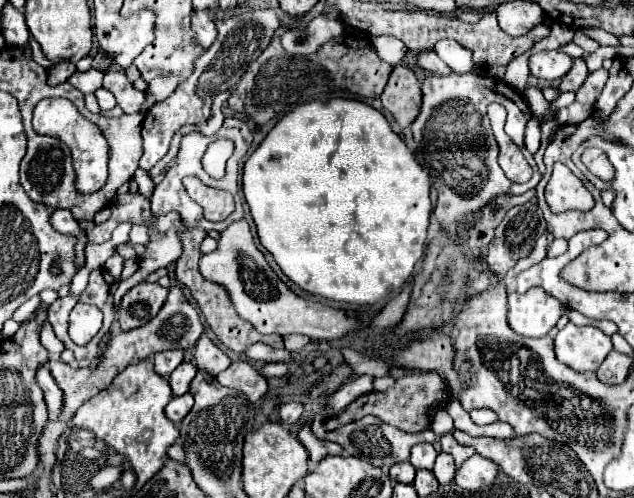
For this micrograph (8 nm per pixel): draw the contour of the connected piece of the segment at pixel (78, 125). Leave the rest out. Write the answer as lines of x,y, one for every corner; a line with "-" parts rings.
66,98
42,100
34,108
32,124
34,124
36,132
42,132
46,136
54,136
54,138
62,140
72,150
74,168
76,168
76,174
78,174
76,188
82,194
96,192
98,188
102,188
102,184
106,184
106,176
108,176
108,148
106,148
106,140
104,140
102,132
98,132
98,128
94,128
94,124
88,124
88,120
74,108
74,104
70,104
70,100
66,100

